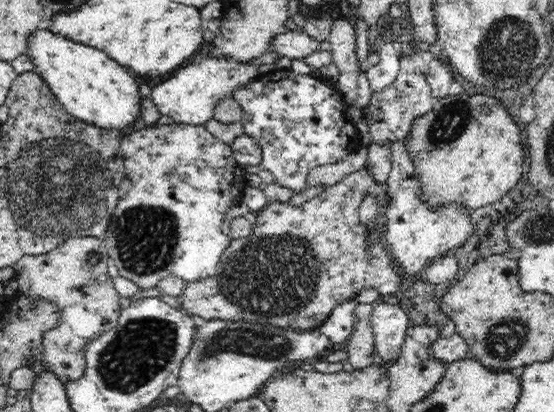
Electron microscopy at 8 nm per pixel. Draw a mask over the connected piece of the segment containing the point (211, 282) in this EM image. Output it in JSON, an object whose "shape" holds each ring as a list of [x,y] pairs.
{"shape":[[[364,166],[336,184],[326,186],[319,195],[300,206],[291,206],[288,201],[270,202],[255,213],[254,229],[248,237],[231,240],[213,276],[186,282],[183,294],[178,298],[182,304],[180,310],[206,320],[244,320],[306,332],[307,329],[319,328],[338,304],[357,297],[361,290],[375,288],[382,297],[398,292],[403,276],[383,245],[386,230],[384,212],[378,215],[376,230],[370,238],[367,238],[367,232],[360,223],[358,208],[366,194],[378,196],[382,205],[385,202],[384,185],[376,182]]]}

